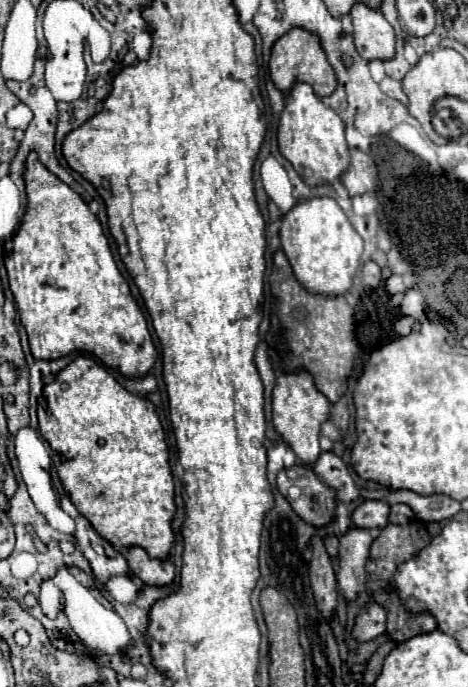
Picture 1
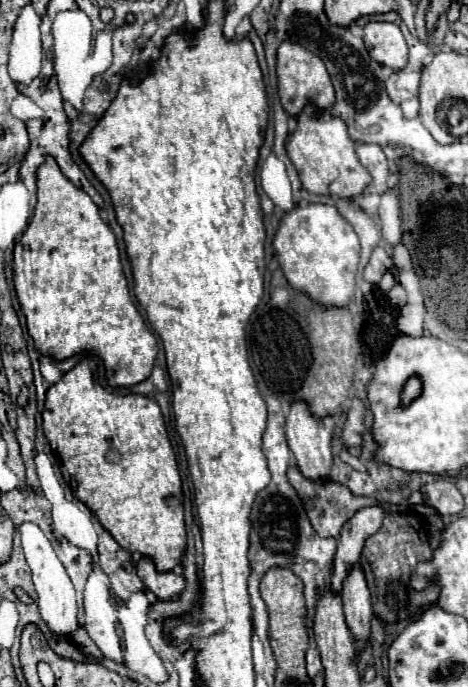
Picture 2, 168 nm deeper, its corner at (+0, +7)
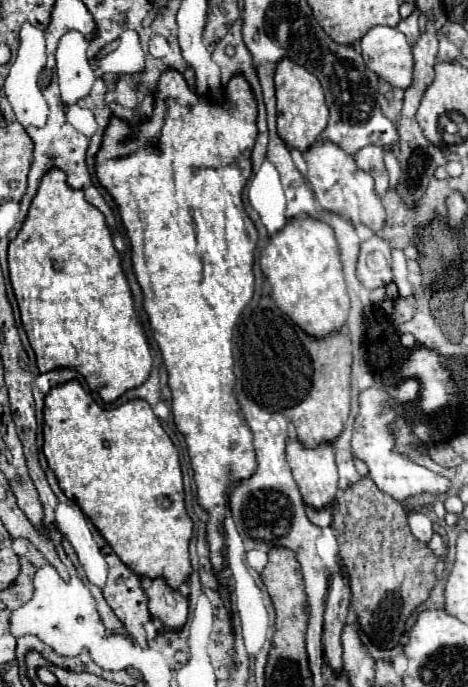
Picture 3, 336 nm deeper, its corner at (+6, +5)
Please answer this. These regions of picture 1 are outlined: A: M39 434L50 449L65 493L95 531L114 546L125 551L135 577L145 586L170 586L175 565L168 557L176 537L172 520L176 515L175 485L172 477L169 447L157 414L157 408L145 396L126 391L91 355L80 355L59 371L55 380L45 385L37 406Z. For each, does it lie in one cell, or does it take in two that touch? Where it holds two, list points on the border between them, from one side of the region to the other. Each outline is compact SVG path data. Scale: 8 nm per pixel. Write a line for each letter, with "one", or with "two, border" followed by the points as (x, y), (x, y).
A: two, border (125, 551), (129, 546), (139, 546), (154, 558), (167, 558)

